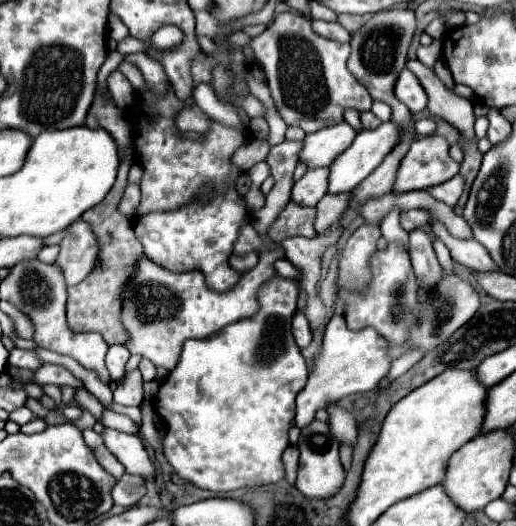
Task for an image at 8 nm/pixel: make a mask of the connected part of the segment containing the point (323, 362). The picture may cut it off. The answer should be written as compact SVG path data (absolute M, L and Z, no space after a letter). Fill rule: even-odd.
M333 316L325 328L321 350L315 360L313 372L307 380L307 386L297 396L295 424L299 428L309 426L315 418L315 412L323 408L329 400L341 400L349 394L361 394L361 392L375 390L379 380L387 376L391 368L391 356L387 350L389 350L389 342L375 328L349 330L343 316Z

